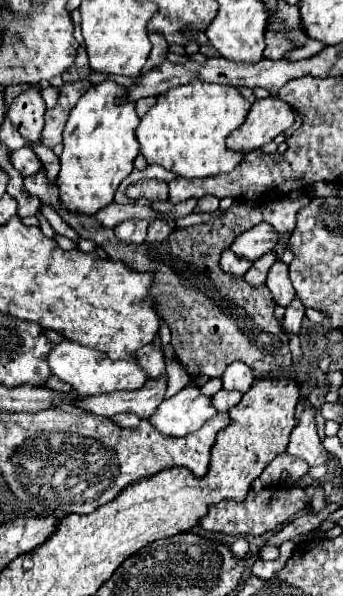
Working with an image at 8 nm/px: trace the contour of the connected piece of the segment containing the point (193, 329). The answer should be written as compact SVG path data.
M45 169L27 177L23 185L31 195L39 197L41 203L53 207L61 215L61 219L83 239L91 239L99 247L103 247L113 261L125 263L131 271L155 273L151 289L155 311L169 325L171 345L179 363L189 375L219 377L233 361L243 361L253 371L269 377L279 377L293 371L289 343L273 315L275 303L269 295L267 285L255 289L245 287L241 279L225 275L219 269L221 251L229 247L237 235L263 221L259 205L249 201L235 201L227 211L207 223L175 229L175 233L169 235L165 243L143 243L137 247L129 247L117 241L113 229L101 227L101 223L97 223L93 217L65 209L59 199L59 187L57 183L51 183L47 179Z

